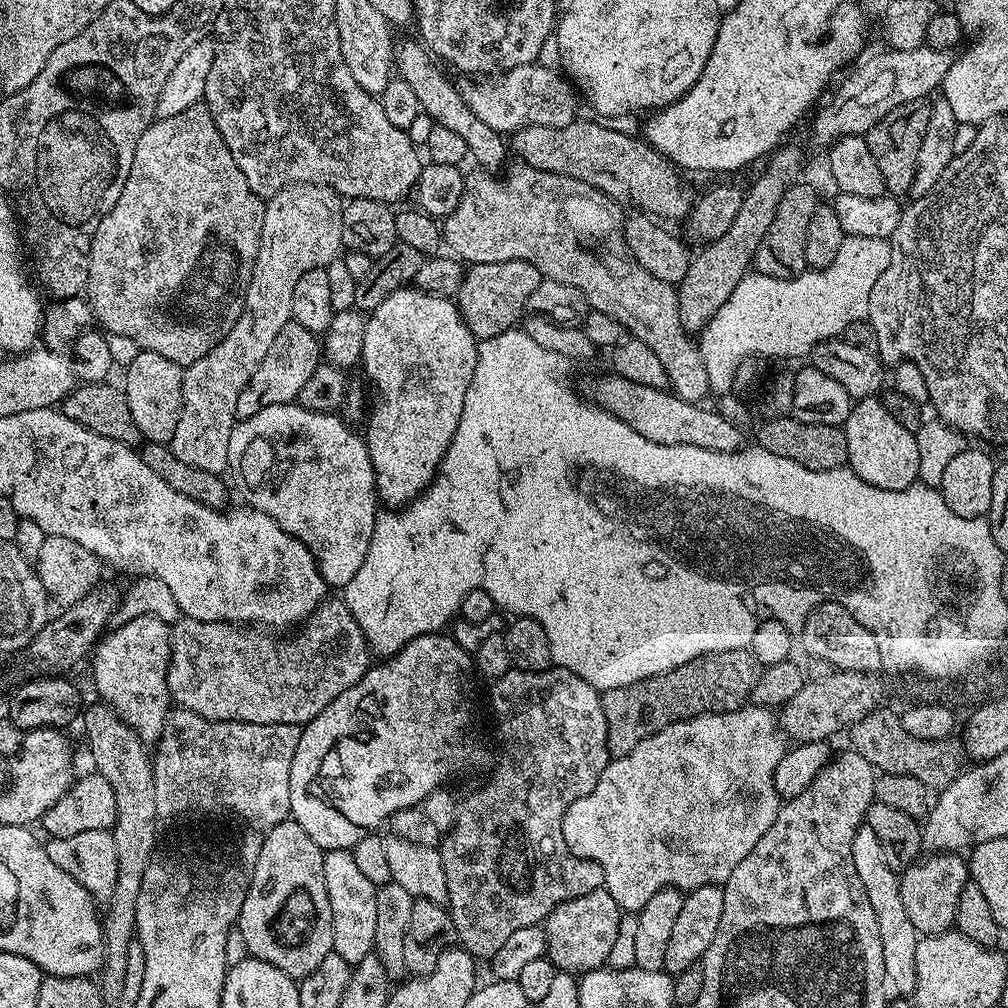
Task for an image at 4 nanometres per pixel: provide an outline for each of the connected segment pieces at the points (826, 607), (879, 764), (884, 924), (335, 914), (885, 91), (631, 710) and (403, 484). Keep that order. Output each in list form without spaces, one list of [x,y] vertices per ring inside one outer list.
[[[825,600],[808,615],[803,628],[799,629],[798,640],[804,643],[809,657],[826,658],[835,671],[873,674],[881,671],[882,654],[878,654],[878,642],[874,642],[874,634],[870,634],[862,622],[855,620],[846,606],[836,604],[833,600]]]
[[[881,706],[866,714],[866,718],[859,720],[850,729],[851,747],[862,754],[862,758],[866,758],[866,762],[870,762],[877,773],[910,774],[910,778],[918,778],[918,782],[922,782],[922,786],[929,790],[943,790],[959,778],[966,768],[966,753],[959,739],[926,742],[922,738],[914,738],[911,734],[906,734],[899,715],[895,711],[887,712],[886,709],[887,707]]]
[[[866,822],[854,834],[852,843],[854,870],[866,890],[866,898],[870,898],[870,906],[874,906],[874,918],[878,918],[878,930],[882,934],[882,962],[884,963],[884,979],[887,987],[892,988],[897,997],[908,998],[916,990],[916,971],[914,970],[914,950],[918,933],[914,922],[906,914],[906,906],[902,906],[902,890],[900,876],[890,866],[886,866],[886,858],[882,855],[882,846],[874,830]]]
[[[346,848],[327,850],[322,862],[322,874],[326,874],[326,894],[330,894],[332,911],[332,950],[346,962],[355,966],[362,958],[373,955],[374,930],[377,925],[375,896],[377,885],[372,884],[358,871],[354,854]]]
[[[927,46],[914,50],[883,51],[869,60],[861,59],[851,69],[853,72],[840,85],[835,85],[837,88],[832,101],[817,114],[816,121],[812,124],[814,143],[831,146],[843,136],[864,136],[875,124],[882,122],[882,118],[886,118],[886,114],[890,114],[894,106],[931,97],[931,92],[943,85],[946,70],[950,70],[954,59],[952,52],[934,50]]]
[[[748,648],[738,650],[722,650],[721,652],[704,652],[698,658],[686,662],[669,672],[651,676],[645,680],[634,682],[630,686],[618,686],[602,693],[602,711],[606,713],[606,734],[608,735],[608,751],[613,757],[625,756],[638,742],[646,742],[658,730],[666,730],[679,720],[689,720],[705,716],[707,712],[733,712],[745,707],[752,699],[754,686],[758,686],[758,678],[762,678],[765,665],[754,658]]]
[[[405,286],[399,288],[394,294],[390,294],[380,303],[379,306],[370,313],[366,319],[366,339],[362,342],[362,354],[360,355],[360,364],[364,368],[364,376],[372,383],[372,392],[370,388],[370,407],[366,412],[366,420],[368,416],[368,432],[366,431],[366,443],[368,453],[370,454],[370,462],[374,470],[374,478],[376,479],[376,494],[381,501],[384,500],[389,509],[400,510],[405,506],[417,500],[419,496],[424,495],[432,484],[436,472],[444,462],[444,455],[450,446],[450,442],[454,438],[454,430],[458,430],[458,422],[464,413],[464,403],[466,402],[466,390],[470,390],[470,382],[476,373],[476,350],[478,341],[472,332],[466,326],[466,322],[462,318],[460,309],[456,306],[455,299],[438,298],[431,296],[425,292],[421,292],[415,286]]]

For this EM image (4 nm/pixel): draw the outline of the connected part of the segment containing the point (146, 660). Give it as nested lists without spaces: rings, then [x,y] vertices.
[[[139,616],[130,622],[113,627],[96,645],[94,655],[90,660],[92,676],[96,679],[97,690],[100,691],[99,699],[109,708],[114,709],[148,746],[155,745],[160,739],[164,722],[168,719],[170,711],[168,663],[171,657],[172,630],[170,625],[153,616]]]

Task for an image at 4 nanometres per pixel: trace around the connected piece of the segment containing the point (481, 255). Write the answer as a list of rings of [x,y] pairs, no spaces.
[[[523,162],[513,165],[512,169],[507,169],[505,180],[484,170],[477,171],[477,176],[467,177],[459,206],[442,220],[442,240],[447,251],[469,265],[529,260],[543,279],[578,286],[578,290],[586,294],[591,311],[610,314],[610,318],[618,321],[635,339],[646,342],[646,346],[662,358],[671,391],[678,398],[703,401],[703,396],[709,395],[709,388],[700,345],[682,326],[677,289],[662,282],[662,278],[654,278],[650,270],[638,266],[638,258],[634,258],[624,237],[625,209],[604,192],[578,178],[543,172]]]

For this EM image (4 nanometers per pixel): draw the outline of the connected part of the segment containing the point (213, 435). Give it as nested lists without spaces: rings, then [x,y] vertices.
[[[291,184],[267,201],[260,249],[240,310],[240,317],[198,362],[184,368],[183,408],[170,445],[180,461],[217,474],[229,471],[230,434],[236,429],[236,407],[246,382],[266,358],[278,330],[292,320],[294,286],[306,270],[327,268],[342,252],[342,214],[345,201],[325,184]]]

